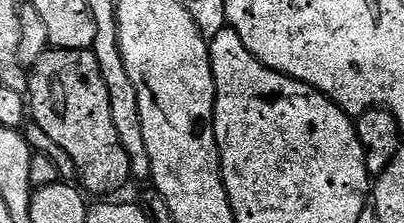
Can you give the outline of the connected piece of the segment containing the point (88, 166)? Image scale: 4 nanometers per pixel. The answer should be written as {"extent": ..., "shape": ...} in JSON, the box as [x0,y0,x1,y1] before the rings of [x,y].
{"extent":[29,49,132,195],"shape":[[[50,49],[30,71],[29,114],[50,140],[69,152],[77,166],[78,181],[88,195],[115,194],[132,181],[131,165],[125,148],[113,128],[109,112],[109,92],[91,50]]]}

